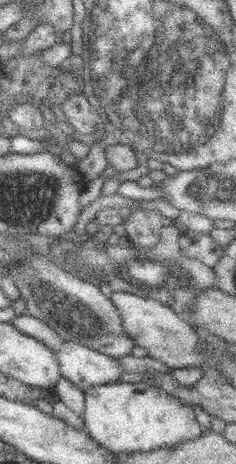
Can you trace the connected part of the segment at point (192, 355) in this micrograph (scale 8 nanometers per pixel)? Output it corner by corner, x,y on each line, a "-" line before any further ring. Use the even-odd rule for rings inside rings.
112,292
110,299
116,310
120,313
120,320
123,323
124,332
128,334
128,338
134,342
134,346
141,347
146,351
148,357
157,359
168,366
170,369
180,369
188,366
200,366
206,368
206,358
203,357
200,352
200,342
202,341
199,331
192,327
191,323
184,320
183,317
178,315
168,307
160,304
158,301
152,299
145,299
132,295
132,293
125,292

